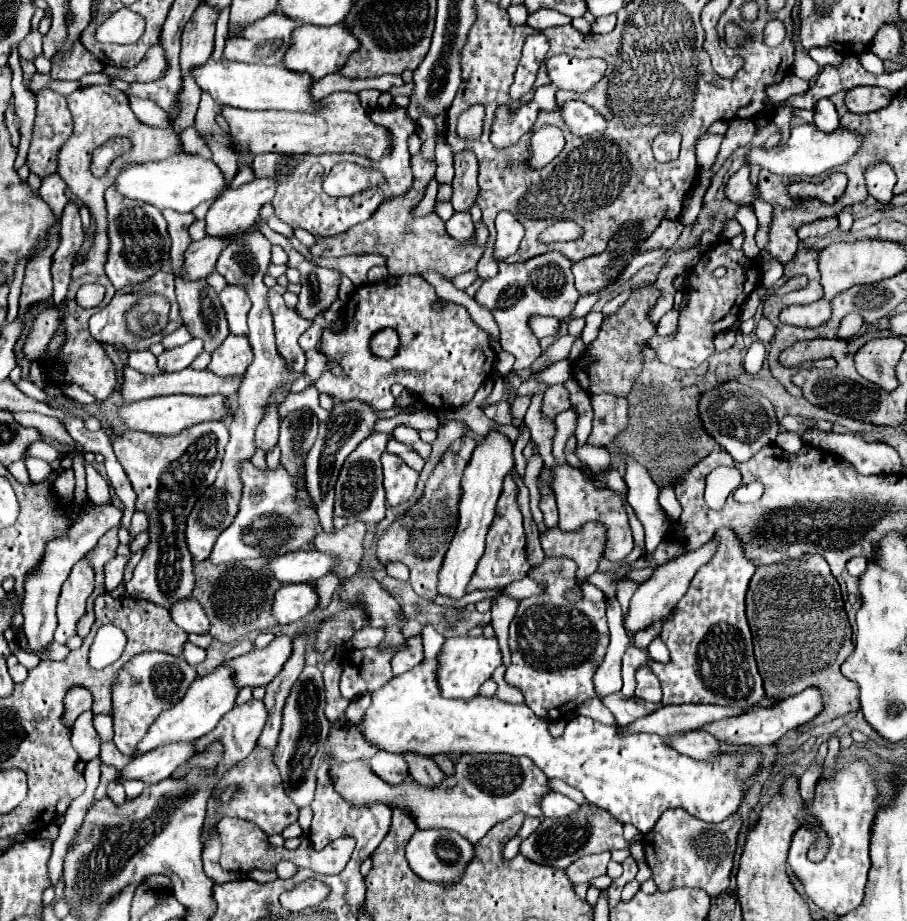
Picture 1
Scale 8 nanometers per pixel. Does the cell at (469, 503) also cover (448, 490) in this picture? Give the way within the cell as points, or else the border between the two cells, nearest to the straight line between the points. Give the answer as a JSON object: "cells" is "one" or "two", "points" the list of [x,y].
{"cells":"two","points":[[439,577],[446,551],[448,551],[456,532],[459,517],[458,503],[461,495],[461,478],[477,446]]}

